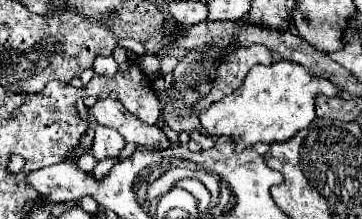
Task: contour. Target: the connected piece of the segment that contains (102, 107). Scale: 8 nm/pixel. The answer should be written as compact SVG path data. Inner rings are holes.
M99 100L89 108L89 116L93 116L101 126L117 130L125 142L149 146L149 148L167 148L169 140L159 126L151 126L135 118L119 100Z

